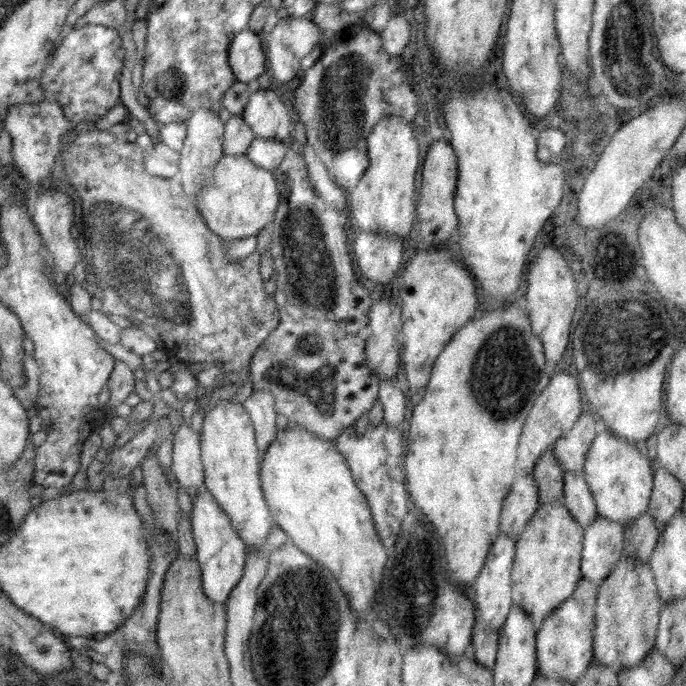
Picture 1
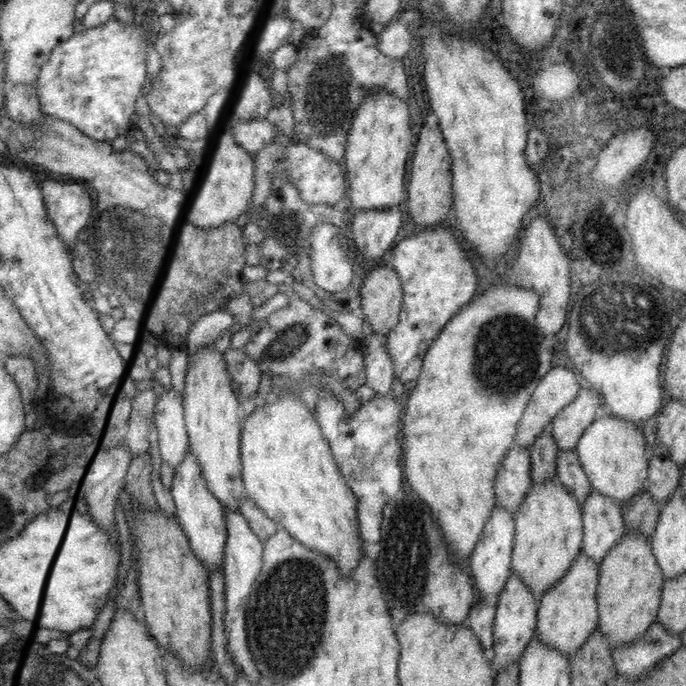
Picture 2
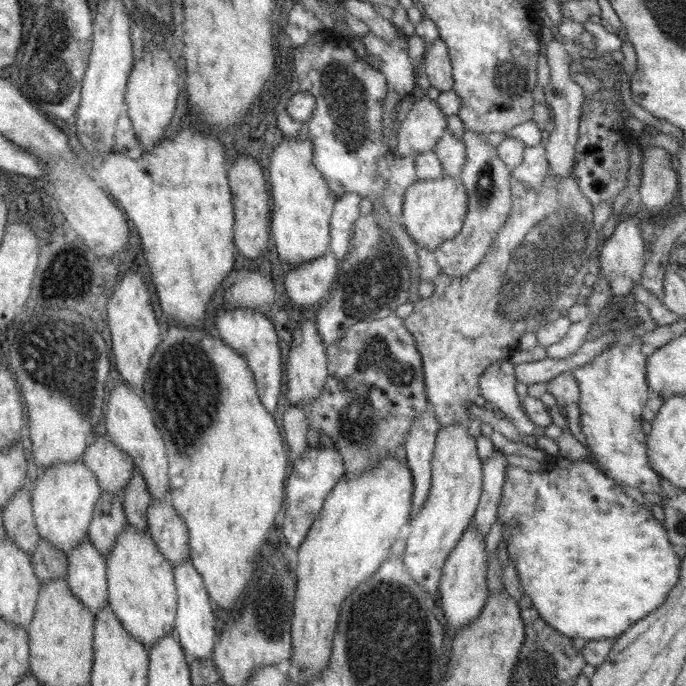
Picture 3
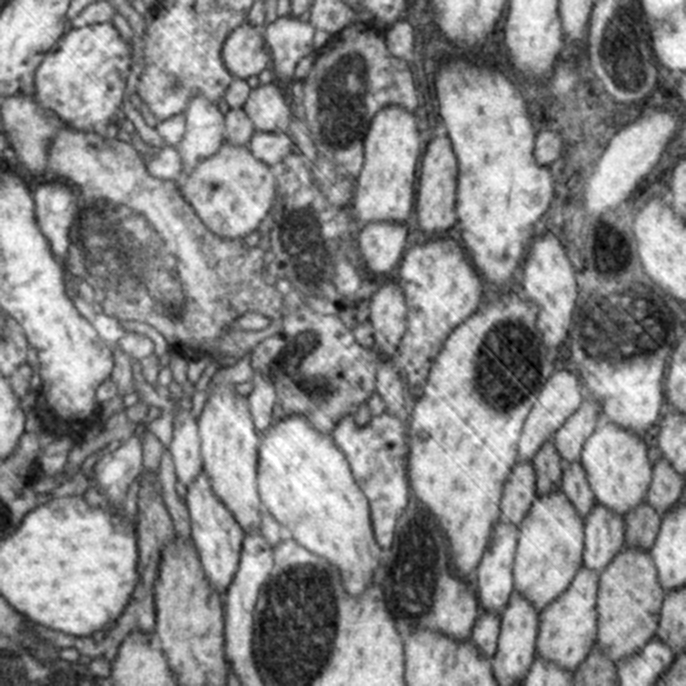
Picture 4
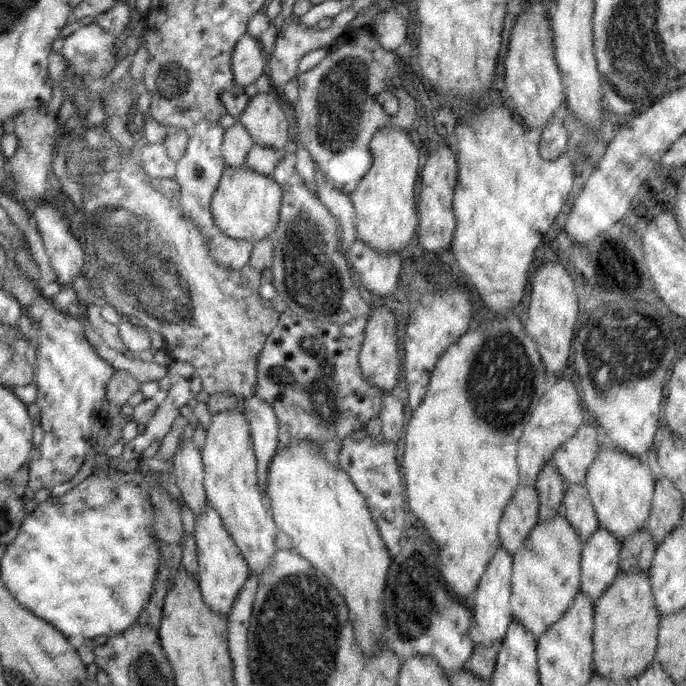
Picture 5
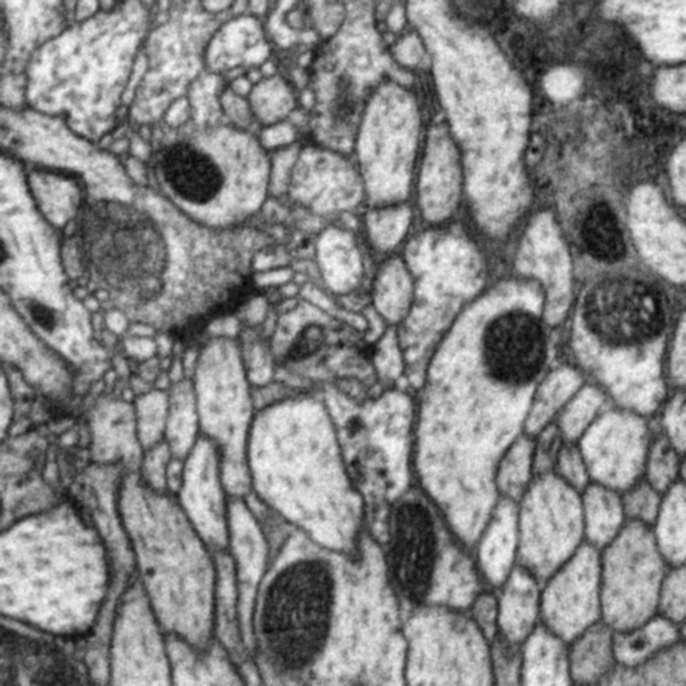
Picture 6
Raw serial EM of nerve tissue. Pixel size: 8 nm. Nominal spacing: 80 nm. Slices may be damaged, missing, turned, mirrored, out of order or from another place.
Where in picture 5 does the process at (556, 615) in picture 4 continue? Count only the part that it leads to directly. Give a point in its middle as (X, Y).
(565, 652)

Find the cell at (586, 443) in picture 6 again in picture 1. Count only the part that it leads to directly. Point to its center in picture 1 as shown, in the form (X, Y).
(620, 476)

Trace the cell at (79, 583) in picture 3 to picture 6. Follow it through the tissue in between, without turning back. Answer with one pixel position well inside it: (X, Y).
(603, 515)

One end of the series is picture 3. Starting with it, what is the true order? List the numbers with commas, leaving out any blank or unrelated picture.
3, 5, 1, 4, 2, 6

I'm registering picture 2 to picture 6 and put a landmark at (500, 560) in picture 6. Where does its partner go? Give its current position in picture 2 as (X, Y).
(495, 558)

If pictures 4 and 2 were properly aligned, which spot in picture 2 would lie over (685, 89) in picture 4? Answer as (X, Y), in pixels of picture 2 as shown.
(681, 88)

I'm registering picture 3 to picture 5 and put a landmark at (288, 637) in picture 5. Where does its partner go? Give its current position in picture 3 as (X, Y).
(397, 637)

